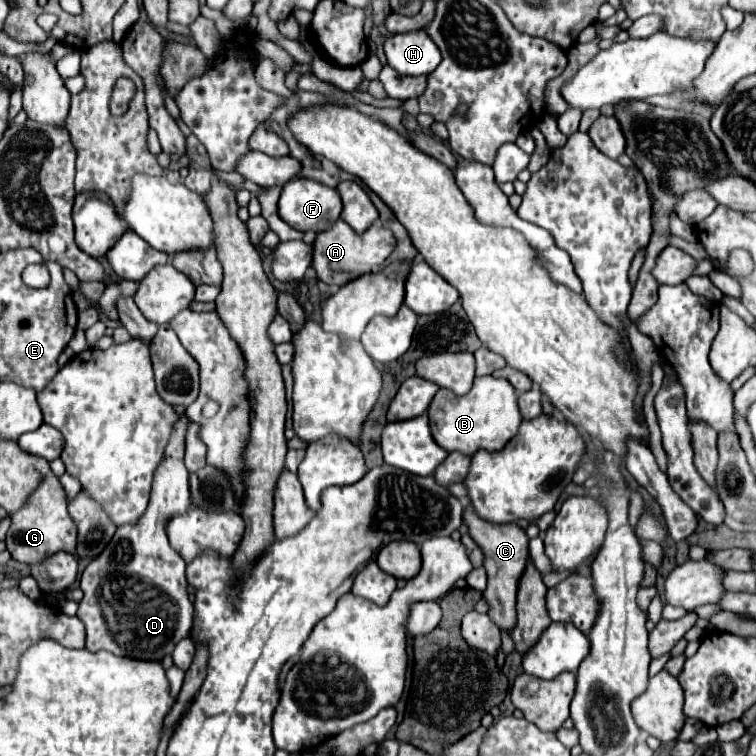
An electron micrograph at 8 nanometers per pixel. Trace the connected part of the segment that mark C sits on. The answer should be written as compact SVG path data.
M470 503L464 509L464 523L468 525L470 537L476 541L476 545L484 553L484 569L488 573L488 587L484 589L484 599L490 607L488 615L502 631L512 633L512 629L516 625L518 579L520 579L520 575L526 567L526 561L528 561L528 537L526 537L524 529L520 529L516 523L496 525L496 523L484 521L482 517L476 515L476 511Z

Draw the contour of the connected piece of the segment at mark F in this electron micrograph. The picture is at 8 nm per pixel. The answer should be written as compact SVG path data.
M296 177L296 179L292 179L284 185L284 191L282 191L280 201L278 201L278 213L296 231L302 231L302 233L304 231L316 231L316 233L320 233L320 231L330 229L340 219L342 201L340 201L340 195L338 195L336 189L326 187L326 185L312 181L312 179Z

